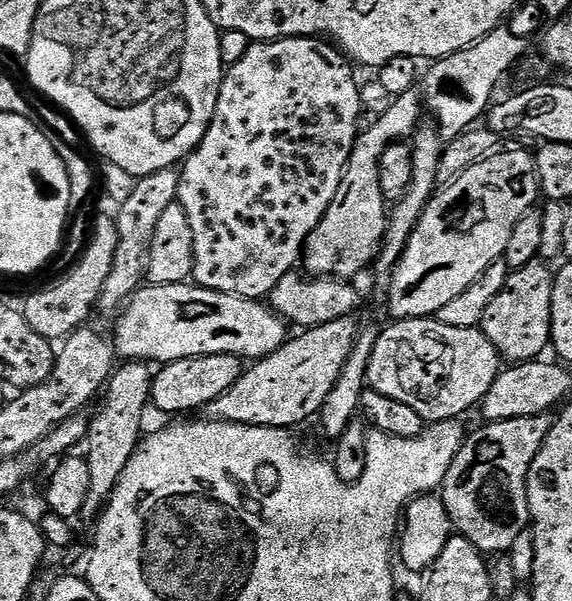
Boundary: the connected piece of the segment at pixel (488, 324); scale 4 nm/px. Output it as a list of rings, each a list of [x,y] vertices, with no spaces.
[[[538,260],[518,270],[510,270],[503,292],[491,300],[479,329],[495,344],[506,363],[532,362],[551,346],[551,296],[554,271],[548,261]]]

